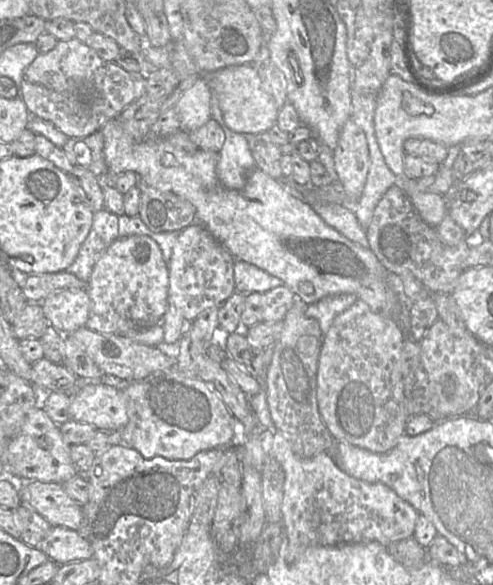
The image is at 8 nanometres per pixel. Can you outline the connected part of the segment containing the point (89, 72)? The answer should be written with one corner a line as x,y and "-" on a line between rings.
73,38
69,41
58,41
52,50
39,54
26,68
20,85
20,98
30,116
53,123
68,138
82,138
99,132
108,121
116,119
143,93
145,83
145,74
130,73
115,62
104,61
86,43

